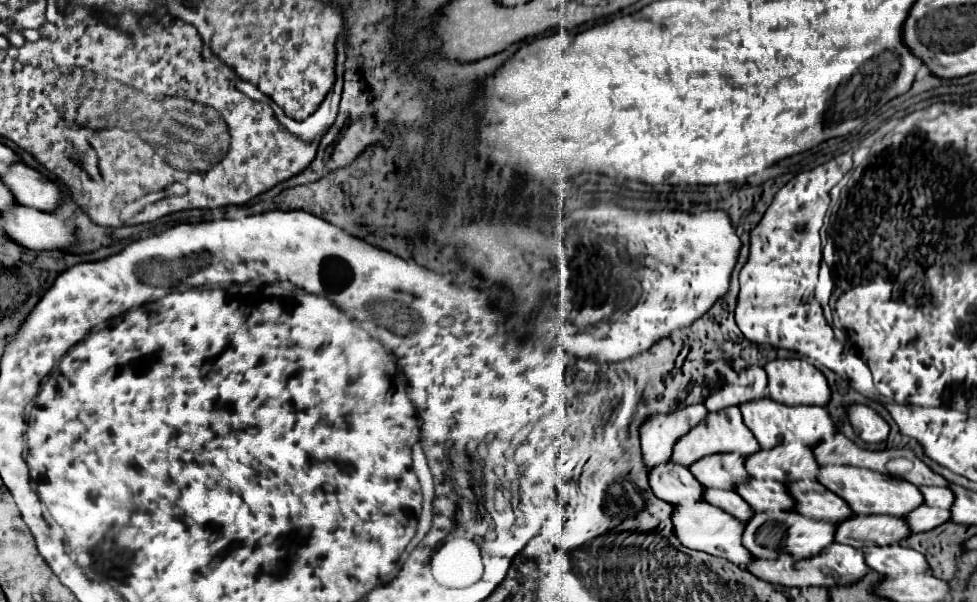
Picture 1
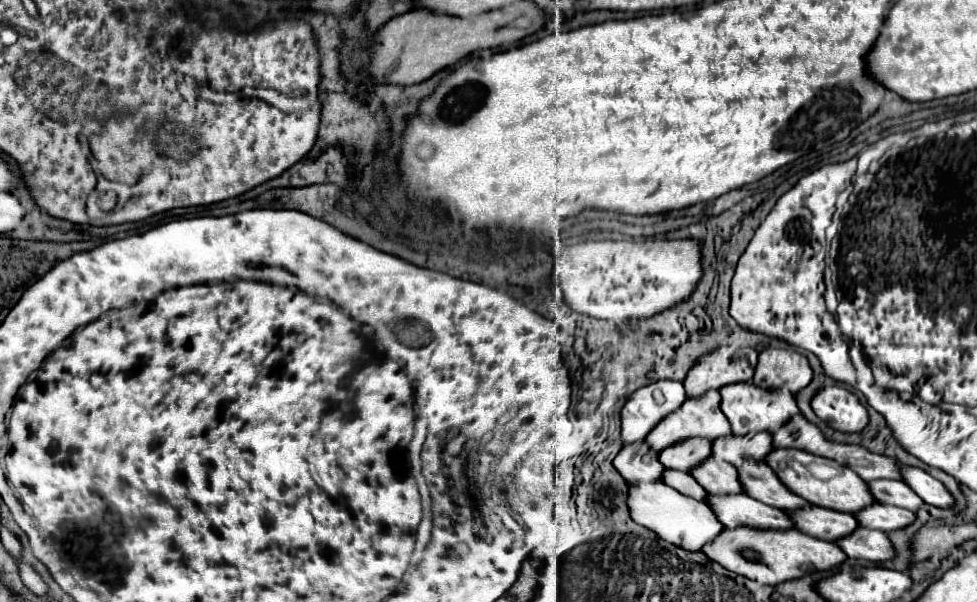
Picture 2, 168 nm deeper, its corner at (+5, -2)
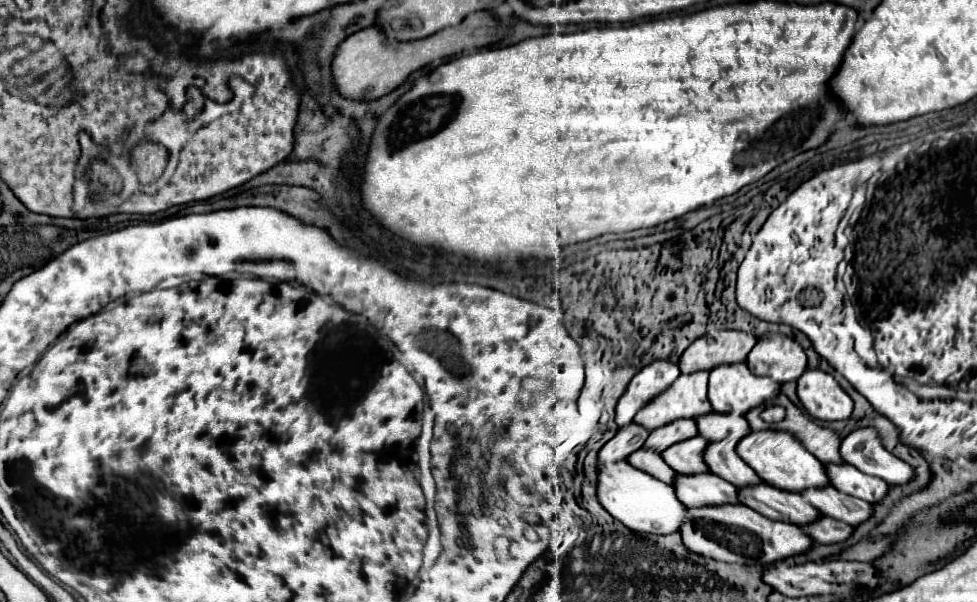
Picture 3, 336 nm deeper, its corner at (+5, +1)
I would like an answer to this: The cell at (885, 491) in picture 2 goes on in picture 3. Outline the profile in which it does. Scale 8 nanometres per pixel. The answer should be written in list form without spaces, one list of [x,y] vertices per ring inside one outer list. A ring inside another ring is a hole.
[[[826,463],[826,477],[832,483],[832,487],[836,487],[838,491],[864,499],[864,501],[880,501],[886,493],[888,493],[888,483],[882,479],[874,479],[868,477],[864,473],[860,473],[856,467],[850,467],[846,463],[834,465],[834,463]]]

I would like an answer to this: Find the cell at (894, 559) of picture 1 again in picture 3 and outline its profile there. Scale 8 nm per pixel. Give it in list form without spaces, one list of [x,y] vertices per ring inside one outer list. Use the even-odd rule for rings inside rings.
[[[818,517],[814,523],[802,525],[802,531],[808,537],[812,537],[816,543],[824,543],[824,545],[846,541],[852,535],[850,525],[846,525],[838,519],[832,519],[832,517]]]

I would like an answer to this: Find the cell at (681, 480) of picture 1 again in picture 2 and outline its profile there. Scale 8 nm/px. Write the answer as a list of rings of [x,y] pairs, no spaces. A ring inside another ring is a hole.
[[[638,442],[638,446],[624,446],[614,458],[614,466],[628,484],[636,486],[662,482],[666,470],[666,466],[658,460],[658,454],[654,454],[646,442]]]

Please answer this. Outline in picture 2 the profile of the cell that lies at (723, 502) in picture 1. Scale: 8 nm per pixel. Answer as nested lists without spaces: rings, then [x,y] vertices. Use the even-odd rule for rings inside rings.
[[[666,470],[666,480],[664,482],[668,486],[676,488],[678,492],[694,498],[694,500],[700,500],[700,502],[708,500],[708,492],[694,478],[690,478],[690,474],[682,474],[678,470]]]

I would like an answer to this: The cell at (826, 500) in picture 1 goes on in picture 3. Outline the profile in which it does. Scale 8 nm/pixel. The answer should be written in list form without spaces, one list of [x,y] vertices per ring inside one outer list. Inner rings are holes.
[[[722,439],[716,443],[708,443],[704,449],[706,467],[720,475],[722,479],[734,483],[736,487],[744,487],[748,483],[760,483],[758,475],[736,455],[734,443],[730,439]]]

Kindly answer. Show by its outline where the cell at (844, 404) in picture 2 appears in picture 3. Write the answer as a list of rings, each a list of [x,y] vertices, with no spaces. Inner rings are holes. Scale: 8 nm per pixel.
[[[806,369],[796,381],[796,395],[806,411],[822,421],[840,421],[852,415],[852,399],[830,373]]]

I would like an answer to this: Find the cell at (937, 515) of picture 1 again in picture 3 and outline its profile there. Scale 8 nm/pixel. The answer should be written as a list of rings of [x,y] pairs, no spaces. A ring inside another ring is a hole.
[[[812,487],[808,491],[800,491],[800,495],[822,515],[834,517],[852,527],[856,527],[858,523],[868,519],[872,513],[870,503],[866,503],[858,497],[850,497],[834,487]]]

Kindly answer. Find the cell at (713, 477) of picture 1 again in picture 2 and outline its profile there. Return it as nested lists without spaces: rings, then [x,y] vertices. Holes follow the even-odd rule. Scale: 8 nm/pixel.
[[[690,438],[690,442],[678,442],[678,446],[670,446],[670,450],[662,450],[660,458],[666,468],[692,472],[712,454],[712,444],[704,438]]]

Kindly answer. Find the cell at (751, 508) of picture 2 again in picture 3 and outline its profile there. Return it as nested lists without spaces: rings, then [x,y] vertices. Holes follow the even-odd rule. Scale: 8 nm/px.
[[[710,471],[694,475],[676,473],[672,487],[678,501],[686,507],[704,507],[706,503],[738,503],[736,487]]]

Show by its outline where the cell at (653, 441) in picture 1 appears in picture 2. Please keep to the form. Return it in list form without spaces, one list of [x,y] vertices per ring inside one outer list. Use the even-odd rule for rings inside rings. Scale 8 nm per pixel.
[[[658,380],[638,392],[622,408],[622,442],[646,440],[650,430],[686,402],[682,382]]]

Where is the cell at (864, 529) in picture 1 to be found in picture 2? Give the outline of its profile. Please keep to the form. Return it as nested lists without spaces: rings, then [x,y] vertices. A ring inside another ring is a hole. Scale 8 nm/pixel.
[[[814,506],[814,510],[802,510],[798,514],[792,514],[790,518],[798,522],[800,532],[826,542],[836,542],[840,538],[846,538],[858,528],[858,520],[852,514],[826,510],[820,506]]]

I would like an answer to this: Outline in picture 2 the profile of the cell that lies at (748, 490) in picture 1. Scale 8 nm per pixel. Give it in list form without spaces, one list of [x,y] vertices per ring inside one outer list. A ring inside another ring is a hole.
[[[708,458],[690,474],[712,494],[744,494],[744,486],[738,480],[738,470],[722,460]]]

